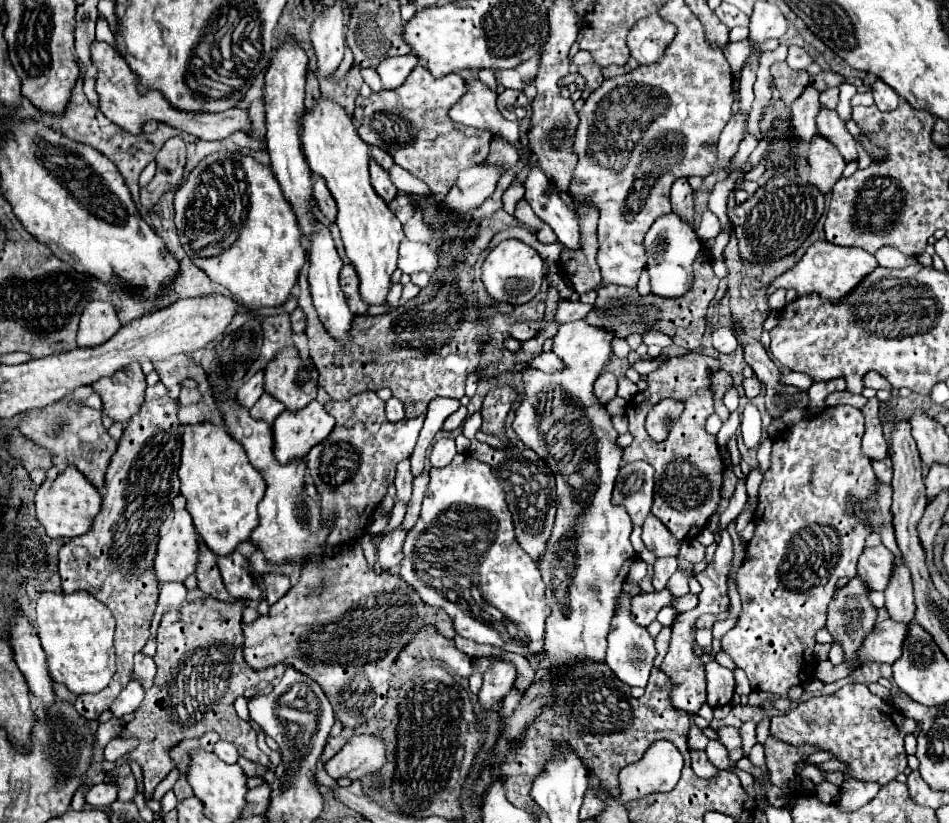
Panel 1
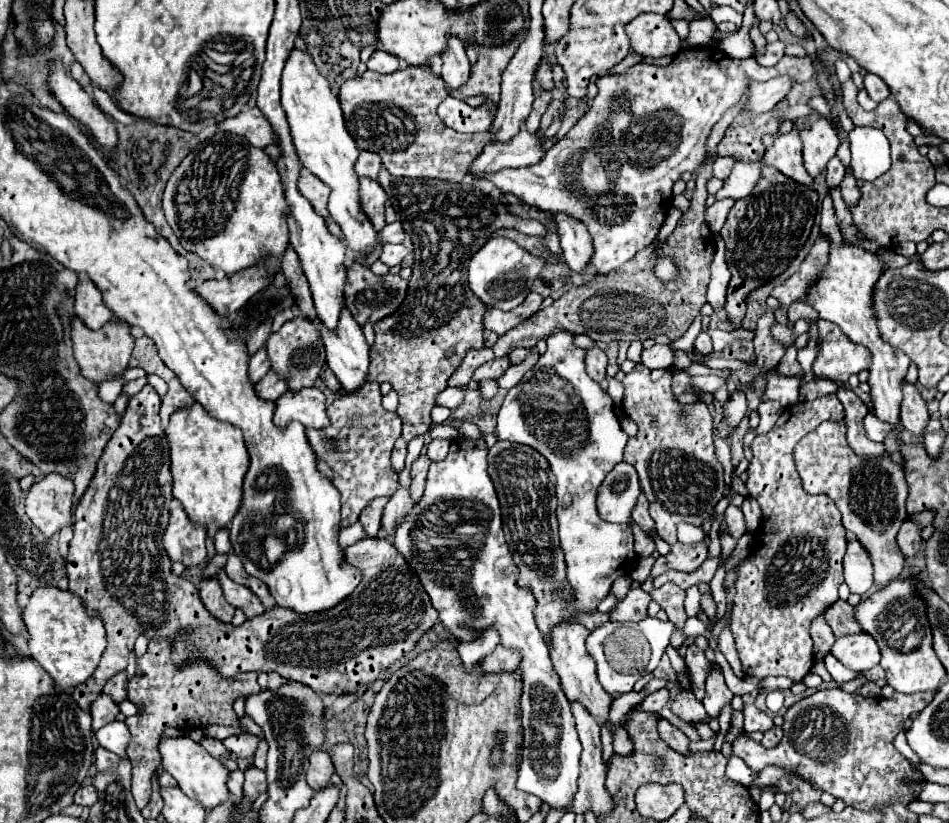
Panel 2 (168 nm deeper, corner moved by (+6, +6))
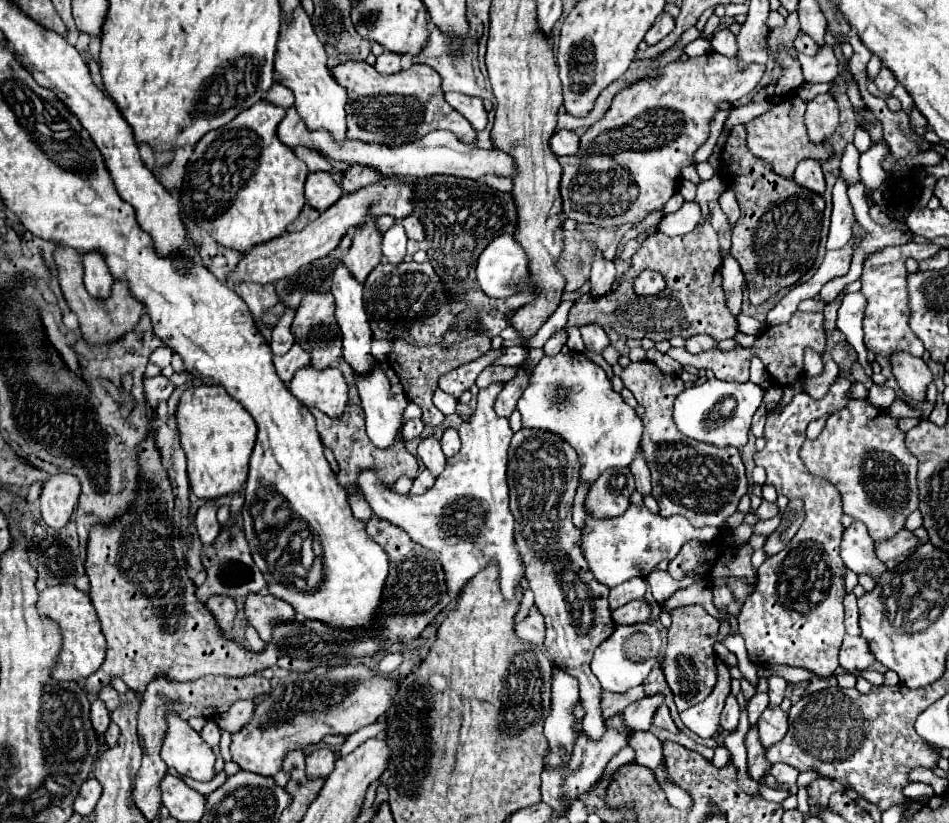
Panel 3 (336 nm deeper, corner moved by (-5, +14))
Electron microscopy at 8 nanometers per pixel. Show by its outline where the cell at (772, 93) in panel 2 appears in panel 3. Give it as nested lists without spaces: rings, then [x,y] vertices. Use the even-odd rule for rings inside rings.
[[[823,46],[815,56],[799,54],[799,64],[803,72],[803,84],[831,82],[837,78],[837,58],[833,56],[829,46]]]

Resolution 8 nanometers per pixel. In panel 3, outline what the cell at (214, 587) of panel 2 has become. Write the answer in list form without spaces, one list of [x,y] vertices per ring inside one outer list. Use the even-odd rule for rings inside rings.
[[[211,596],[207,600],[207,608],[209,612],[217,618],[217,624],[223,632],[229,632],[231,630],[231,624],[235,620],[235,614],[237,614],[237,604],[235,604],[235,598],[227,598],[227,596]]]

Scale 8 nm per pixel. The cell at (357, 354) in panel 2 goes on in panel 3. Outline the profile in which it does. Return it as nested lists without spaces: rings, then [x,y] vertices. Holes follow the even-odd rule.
[[[377,360],[375,370],[371,370],[367,378],[363,378],[363,374],[355,374],[355,384],[365,412],[367,436],[379,448],[391,446],[401,428],[401,414],[409,402],[407,396],[391,394],[389,378]]]

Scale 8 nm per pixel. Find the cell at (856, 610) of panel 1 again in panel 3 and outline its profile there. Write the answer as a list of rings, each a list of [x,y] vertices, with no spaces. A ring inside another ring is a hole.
[[[847,594],[845,596],[845,628],[847,634],[851,636],[859,636],[859,612],[857,612],[857,596],[855,594]]]

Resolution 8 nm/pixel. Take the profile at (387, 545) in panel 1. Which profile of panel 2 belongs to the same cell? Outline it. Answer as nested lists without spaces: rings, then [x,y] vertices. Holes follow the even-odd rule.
[[[400,486],[388,500],[386,508],[384,508],[384,516],[382,516],[382,528],[388,532],[388,538],[392,538],[392,530],[396,520],[404,518],[404,514],[408,514],[408,510],[412,510],[414,500],[410,498],[410,490]]]

